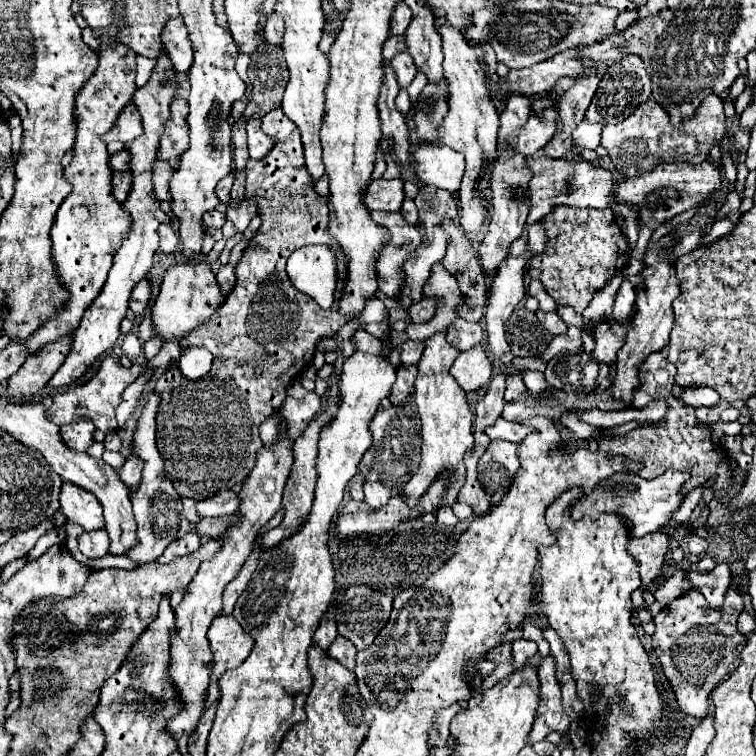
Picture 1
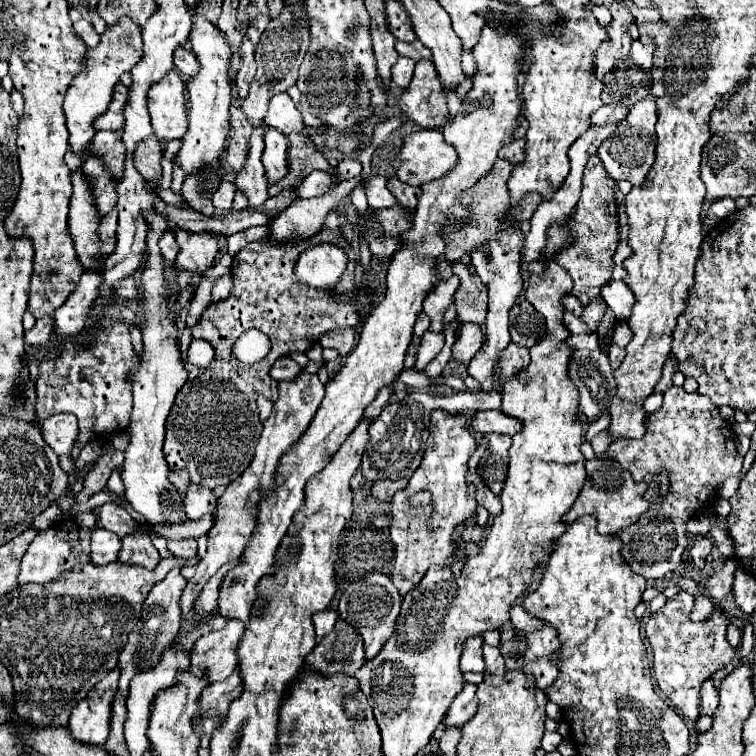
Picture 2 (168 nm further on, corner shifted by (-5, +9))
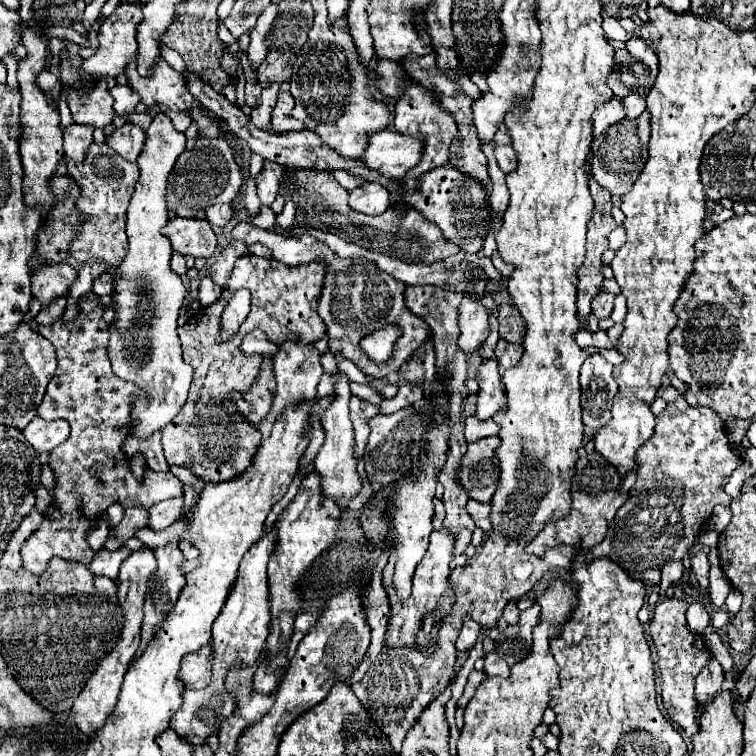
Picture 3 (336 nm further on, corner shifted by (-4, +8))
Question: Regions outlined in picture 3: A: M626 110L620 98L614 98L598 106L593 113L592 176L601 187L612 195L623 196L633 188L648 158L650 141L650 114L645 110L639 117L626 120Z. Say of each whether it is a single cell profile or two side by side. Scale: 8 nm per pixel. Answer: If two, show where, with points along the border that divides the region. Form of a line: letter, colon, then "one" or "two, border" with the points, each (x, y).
A: two, border (624, 119), (613, 124), (593, 141)

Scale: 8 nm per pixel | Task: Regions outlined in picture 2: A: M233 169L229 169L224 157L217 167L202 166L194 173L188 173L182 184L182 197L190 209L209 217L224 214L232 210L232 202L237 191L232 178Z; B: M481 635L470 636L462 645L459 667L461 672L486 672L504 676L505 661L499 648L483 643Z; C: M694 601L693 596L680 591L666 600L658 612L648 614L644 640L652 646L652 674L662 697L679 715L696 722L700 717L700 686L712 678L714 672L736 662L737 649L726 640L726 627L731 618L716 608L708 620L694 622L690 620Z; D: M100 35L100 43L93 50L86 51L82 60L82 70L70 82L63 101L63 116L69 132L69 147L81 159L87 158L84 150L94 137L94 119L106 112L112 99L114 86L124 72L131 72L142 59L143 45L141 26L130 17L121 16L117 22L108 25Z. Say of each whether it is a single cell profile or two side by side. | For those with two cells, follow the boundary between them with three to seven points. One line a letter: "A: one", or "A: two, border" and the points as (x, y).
A: two, border (229, 178), (227, 177), (212, 194), (212, 204), (216, 213)
B: two, border (483, 643), (482, 658), (485, 670)
C: one
D: one

